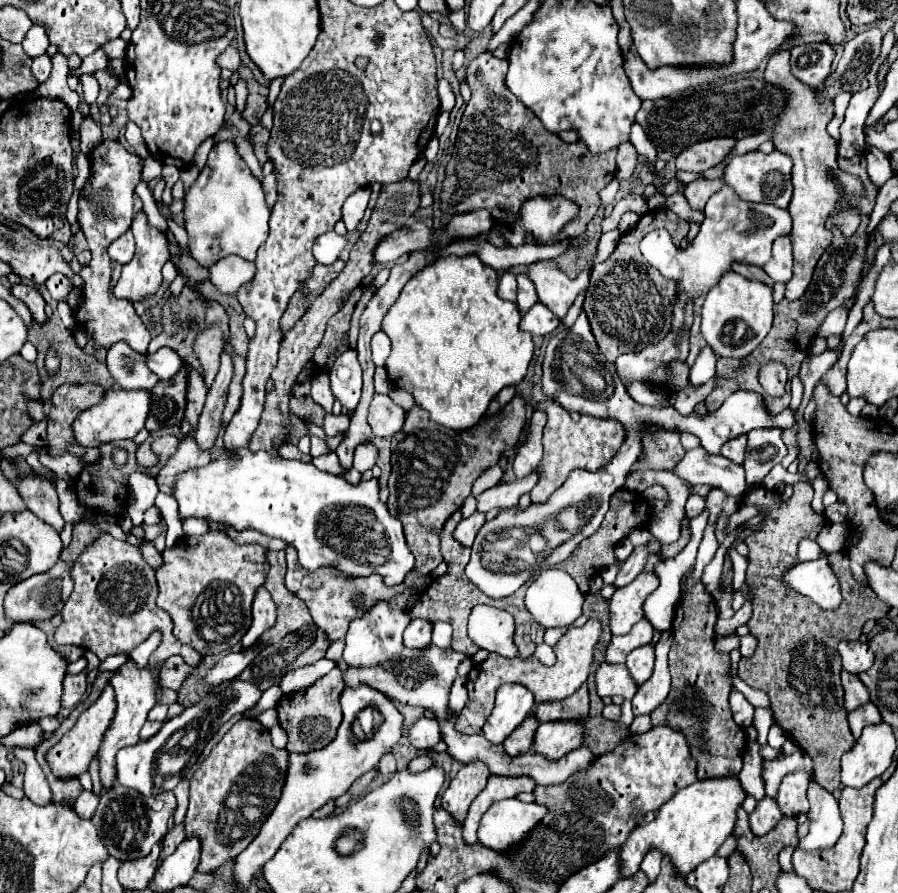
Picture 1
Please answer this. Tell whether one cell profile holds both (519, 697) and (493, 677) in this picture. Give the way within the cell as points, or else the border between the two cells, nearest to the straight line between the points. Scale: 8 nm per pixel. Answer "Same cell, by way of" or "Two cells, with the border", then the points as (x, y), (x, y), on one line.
Two cells, with the border (481, 734), (482, 727), (494, 708), (497, 692), (502, 685), (520, 684), (527, 687), (529, 692), (534, 694), (535, 705), (531, 708), (529, 716)

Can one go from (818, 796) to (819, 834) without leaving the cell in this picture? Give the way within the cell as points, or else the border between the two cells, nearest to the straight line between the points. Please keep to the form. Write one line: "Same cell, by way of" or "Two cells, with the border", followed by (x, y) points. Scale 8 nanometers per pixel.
Same cell, by way of (824, 814)

